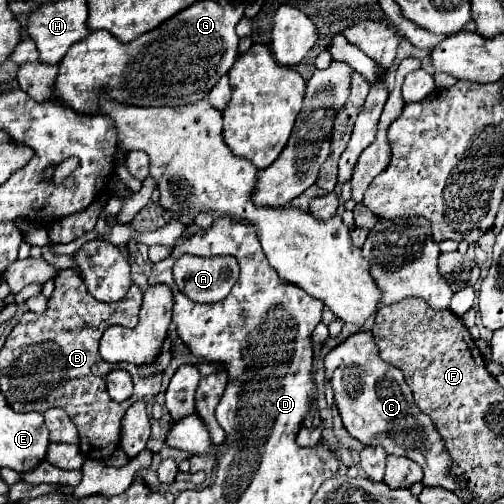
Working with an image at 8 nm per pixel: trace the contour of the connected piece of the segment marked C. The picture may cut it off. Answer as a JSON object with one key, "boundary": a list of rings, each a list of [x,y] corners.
{"boundary":[[[358,331],[344,339],[340,345],[336,345],[324,357],[324,375],[334,389],[334,401],[340,411],[342,423],[354,439],[358,439],[366,447],[380,445],[392,455],[410,457],[422,467],[424,485],[450,489],[464,503],[472,499],[466,483],[460,483],[448,473],[450,457],[434,423],[416,407],[402,371],[380,359],[380,351],[376,349],[376,341],[372,339],[370,331]]]}

